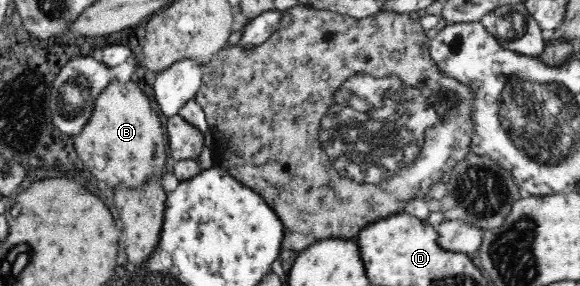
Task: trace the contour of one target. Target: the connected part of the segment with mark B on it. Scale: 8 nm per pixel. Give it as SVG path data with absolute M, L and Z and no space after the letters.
M116 77L94 98L94 106L80 134L73 136L74 147L79 161L98 178L104 180L106 186L137 187L150 175L161 174L160 179L166 172L166 140L162 133L160 116L152 109L150 98L140 89L137 79L121 82Z

